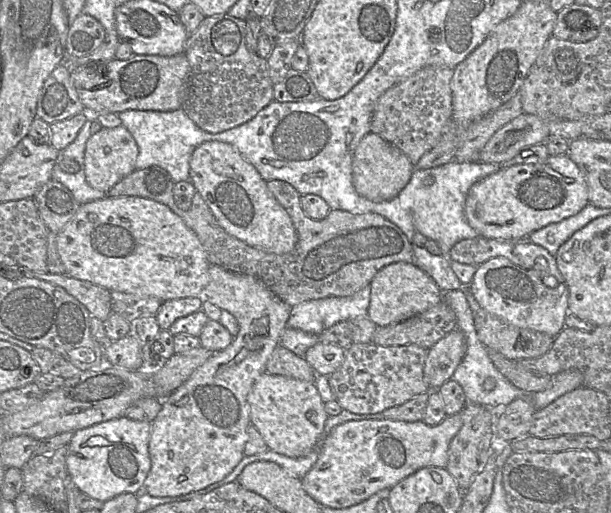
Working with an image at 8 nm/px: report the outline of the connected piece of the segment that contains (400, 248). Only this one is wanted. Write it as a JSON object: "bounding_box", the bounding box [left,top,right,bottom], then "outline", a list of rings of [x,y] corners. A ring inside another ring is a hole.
{"bounding_box":[107,166,413,307],"outline":[[[158,166],[134,170],[116,183],[107,192],[107,196],[138,196],[165,204],[196,234],[210,264],[218,265],[232,273],[258,278],[290,307],[313,299],[354,295],[370,286],[374,276],[385,266],[395,262],[413,262],[412,244],[399,227],[382,215],[353,214],[330,209],[324,219],[314,220],[304,213],[301,195],[292,185],[280,180],[267,181],[266,184],[289,214],[297,232],[297,244],[286,254],[265,252],[228,234],[218,224],[198,191],[193,197],[191,207],[187,211],[180,209],[173,196],[175,182],[165,169]]]}

